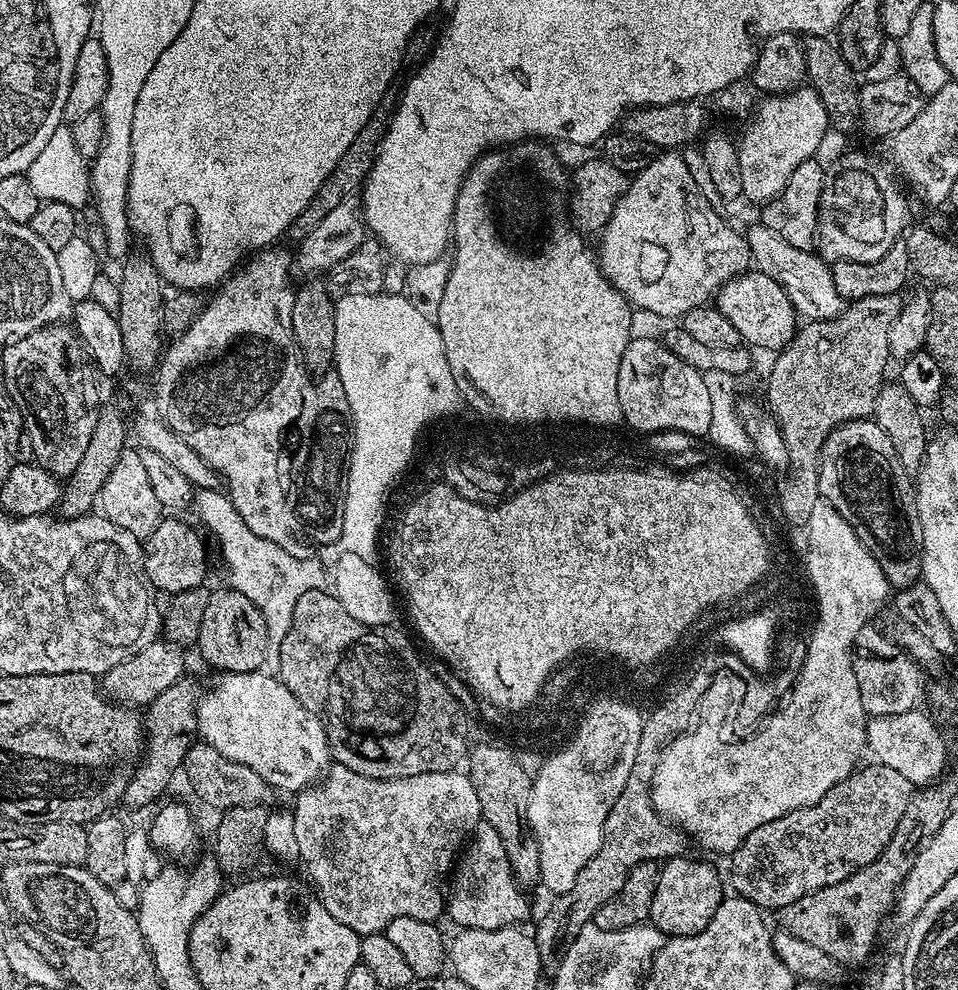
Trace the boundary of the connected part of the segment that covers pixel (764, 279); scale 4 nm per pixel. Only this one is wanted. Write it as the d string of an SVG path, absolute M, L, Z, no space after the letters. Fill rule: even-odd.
M759 270L742 272L732 280L726 280L714 297L714 307L730 318L741 341L753 349L769 348L769 353L775 354L786 347L798 331L796 307L790 302L786 290Z

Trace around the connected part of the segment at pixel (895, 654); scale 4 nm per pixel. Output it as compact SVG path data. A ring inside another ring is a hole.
M872 627L858 630L852 653L852 669L854 678L858 678L858 694L862 694L864 711L869 717L911 712L919 705L916 703L920 700L922 669L897 646L887 631L879 632Z

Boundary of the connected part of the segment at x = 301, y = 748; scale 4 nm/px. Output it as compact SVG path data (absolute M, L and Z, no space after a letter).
M267 671L259 672L225 672L220 681L199 697L196 706L196 723L201 732L203 743L212 744L218 754L230 758L234 762L242 762L254 770L254 774L262 777L273 789L289 794L304 791L312 787L323 777L330 764L328 734L324 731L324 721L314 715L275 675Z

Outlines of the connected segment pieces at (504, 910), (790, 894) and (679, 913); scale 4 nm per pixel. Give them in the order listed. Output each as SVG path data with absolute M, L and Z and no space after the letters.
M481 822L473 830L470 843L463 849L450 887L446 892L446 916L460 928L474 930L498 930L519 925L528 916L528 900L525 889L516 883L502 847L502 839L493 826Z
M875 762L869 764L861 765L846 779L840 780L818 802L800 807L774 822L763 823L757 830L752 830L734 853L736 872L740 875L740 881L734 888L735 895L746 897L762 910L779 910L790 906L790 902L798 902L798 898L814 890L822 890L850 878L859 868L874 862L874 858L886 850L916 786L890 766Z
M691 855L675 856L660 864L658 886L654 890L654 902L650 906L650 923L665 937L693 936L714 918L718 906L726 898L720 876L704 860L691 860Z

